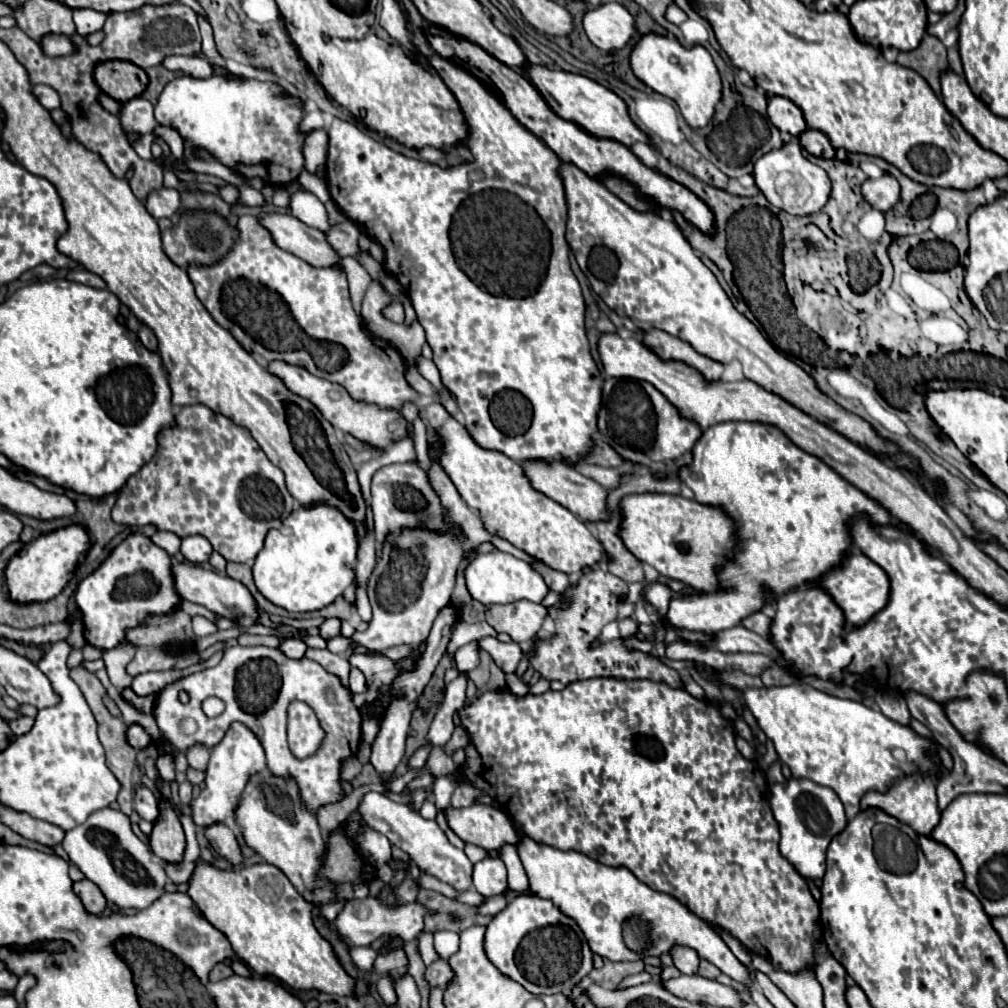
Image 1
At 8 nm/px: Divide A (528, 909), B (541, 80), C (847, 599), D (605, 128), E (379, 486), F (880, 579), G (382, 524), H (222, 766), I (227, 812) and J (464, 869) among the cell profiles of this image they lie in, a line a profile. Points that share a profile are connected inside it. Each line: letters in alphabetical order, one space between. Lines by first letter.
A
B D
C F
E G
H I
J

